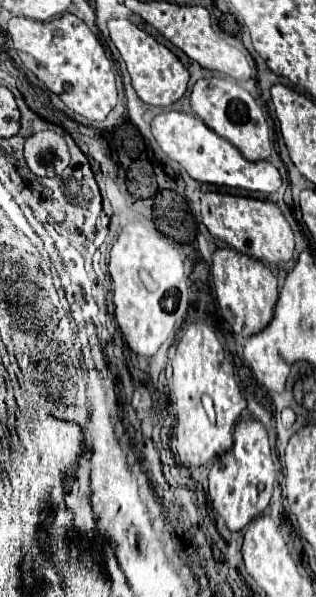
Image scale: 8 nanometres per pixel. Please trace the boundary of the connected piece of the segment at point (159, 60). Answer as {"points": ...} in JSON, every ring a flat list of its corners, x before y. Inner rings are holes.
{"points":[[109,20,107,26,111,32,113,44,117,46,117,50,121,52,121,58,127,64,127,70,133,80,133,88,145,104,169,106,185,94,187,82,189,82,189,72,171,50,167,50,153,36,149,36,145,30,137,28,129,20]]}

